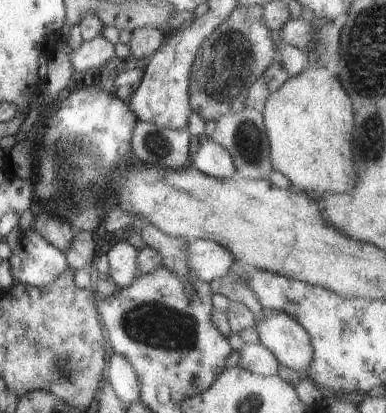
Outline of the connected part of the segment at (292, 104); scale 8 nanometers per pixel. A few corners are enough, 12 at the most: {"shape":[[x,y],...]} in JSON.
{"shape":[[329,70],[263,106],[268,159],[290,188],[355,186],[351,100]]}

